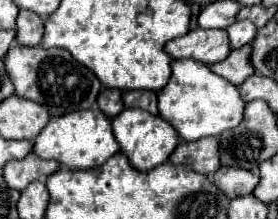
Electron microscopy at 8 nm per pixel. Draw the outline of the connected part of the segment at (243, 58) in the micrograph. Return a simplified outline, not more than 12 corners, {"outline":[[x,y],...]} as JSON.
{"outline":[[251,45],[233,49],[211,69],[241,85],[253,75]]}

